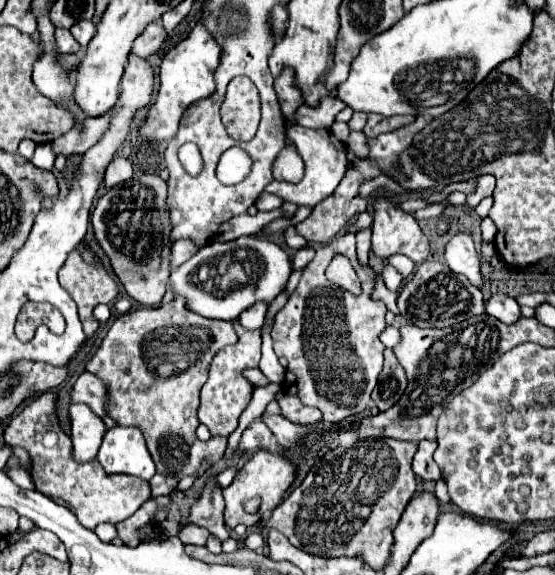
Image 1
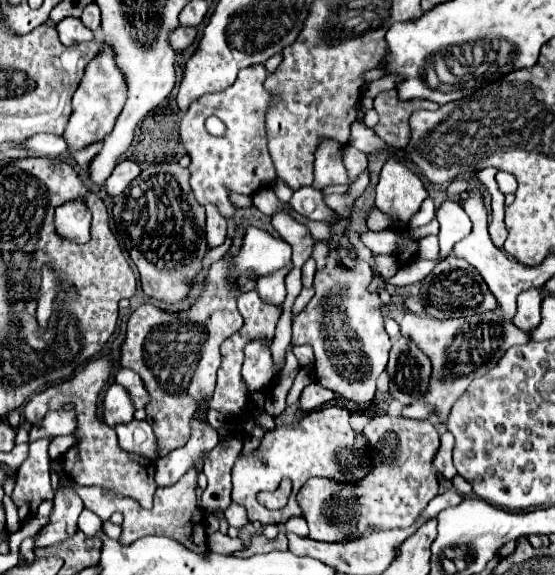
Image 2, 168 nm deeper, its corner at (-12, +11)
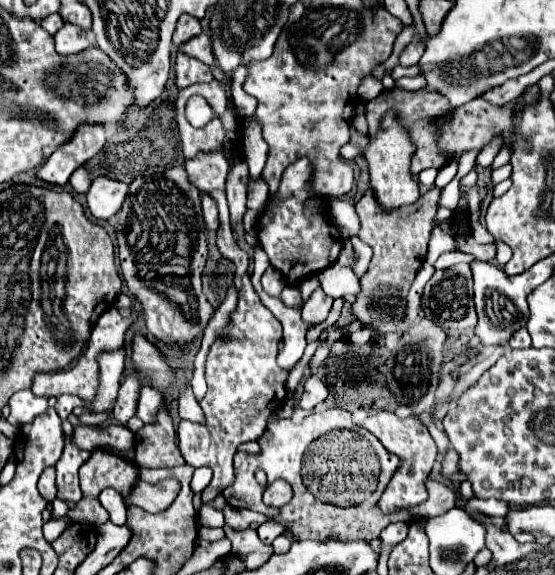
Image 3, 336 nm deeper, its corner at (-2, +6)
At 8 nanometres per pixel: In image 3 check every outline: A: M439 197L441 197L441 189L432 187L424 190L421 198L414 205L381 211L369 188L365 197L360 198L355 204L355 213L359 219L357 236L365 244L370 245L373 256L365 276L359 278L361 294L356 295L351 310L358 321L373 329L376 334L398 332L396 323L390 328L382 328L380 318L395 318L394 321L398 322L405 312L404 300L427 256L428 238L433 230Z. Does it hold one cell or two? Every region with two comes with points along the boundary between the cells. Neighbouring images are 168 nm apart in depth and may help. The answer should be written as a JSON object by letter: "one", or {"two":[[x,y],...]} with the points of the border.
{"A":"one"}

